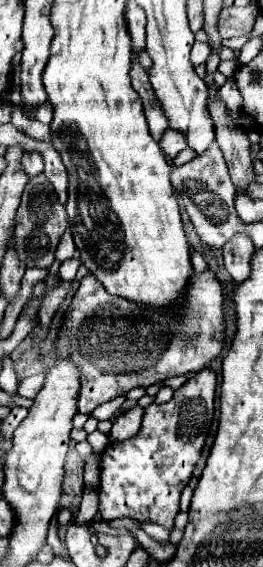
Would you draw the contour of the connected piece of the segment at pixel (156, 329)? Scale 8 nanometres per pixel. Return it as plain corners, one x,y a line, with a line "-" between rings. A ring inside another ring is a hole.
210,269
204,273
192,273
188,291
182,297
186,297
186,301
182,301
184,313
176,313
176,309
172,309
172,313
168,311
160,313
160,311
144,309
124,297
110,295
108,291
104,291
104,285
94,275
86,275
80,281
80,287
70,303
70,311
86,309
86,315
68,313
58,333
58,349
70,349
70,359
80,371
80,391
76,397
76,407
80,413
90,415
100,403
126,395
134,387
148,387
168,377
194,375
196,371
208,367
212,359
216,359
222,353
226,325
224,325
224,307
222,307
224,305
222,285
216,279
216,275

